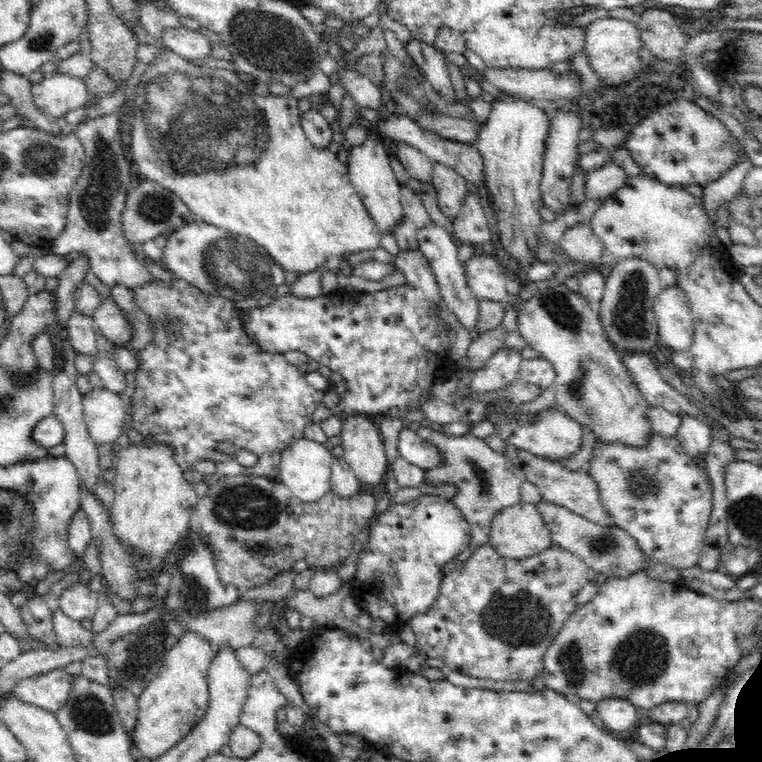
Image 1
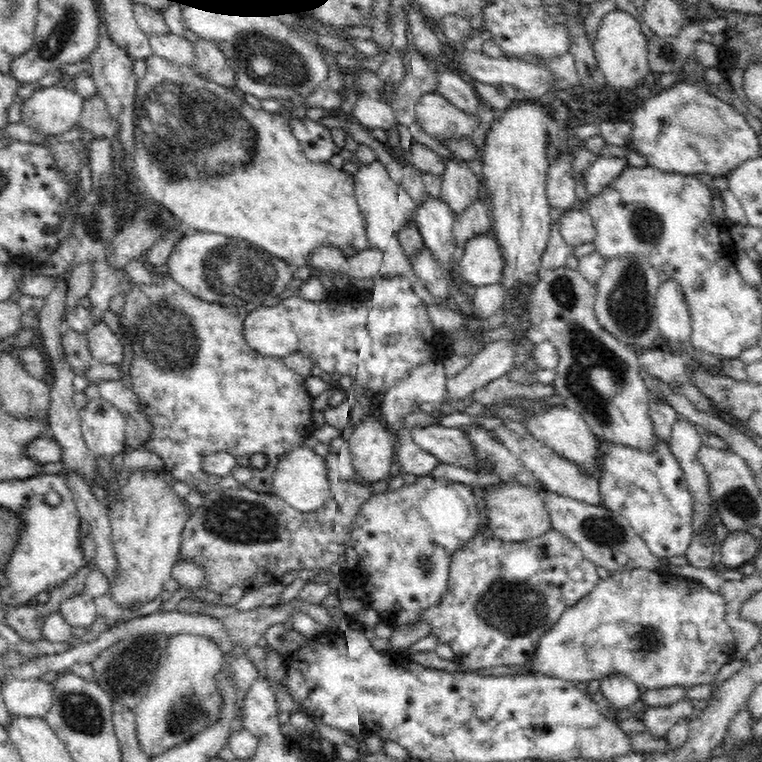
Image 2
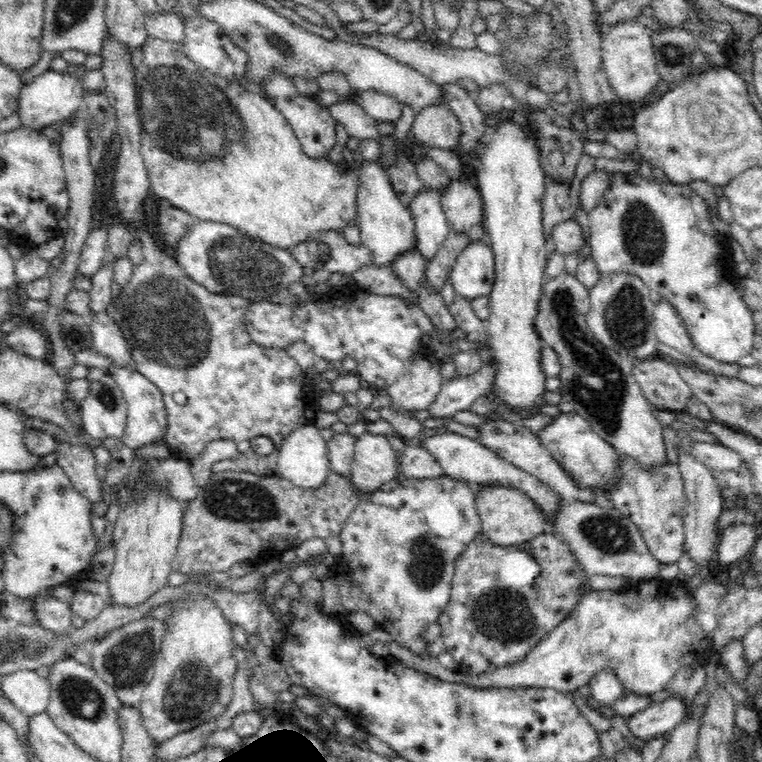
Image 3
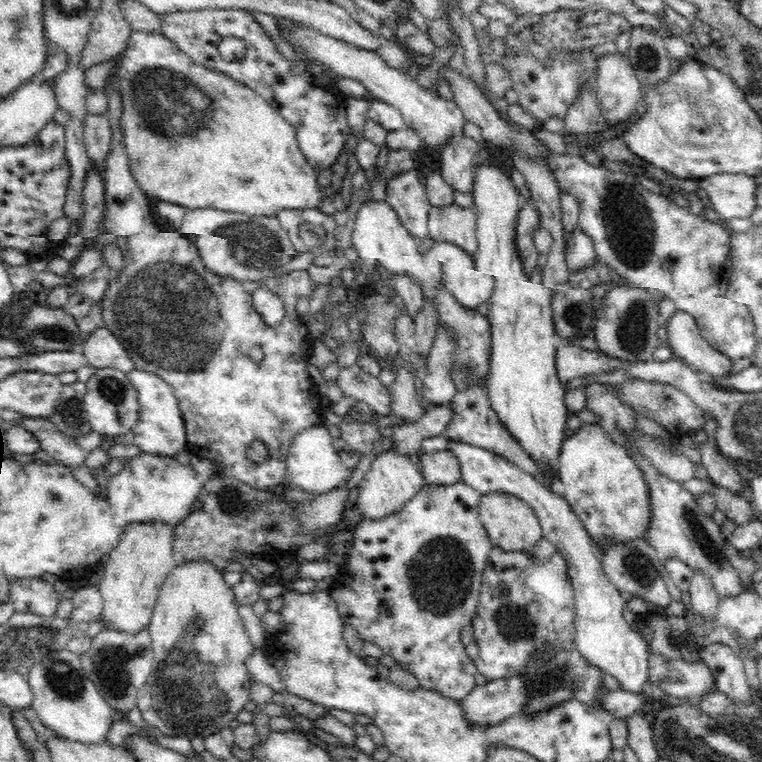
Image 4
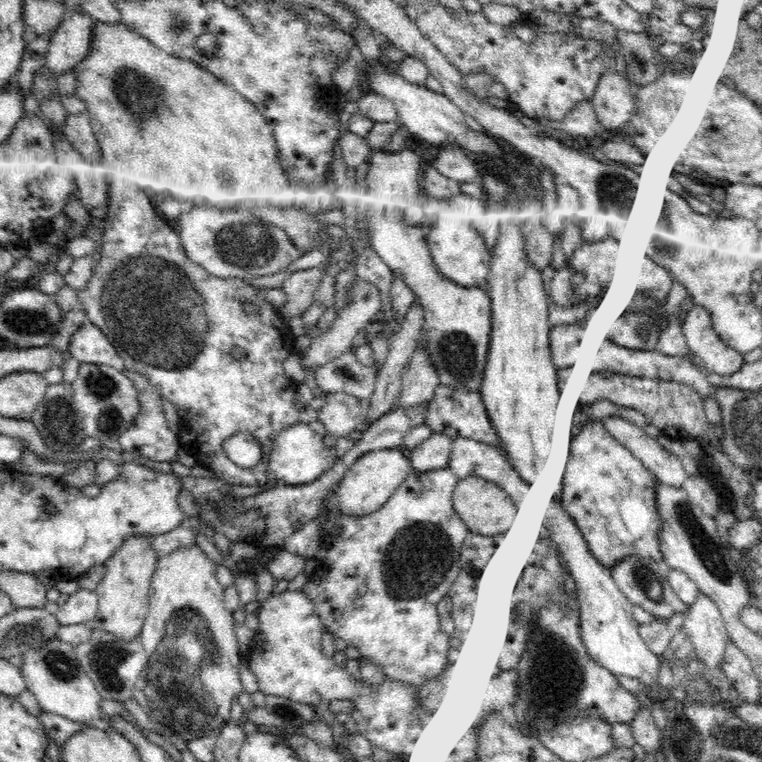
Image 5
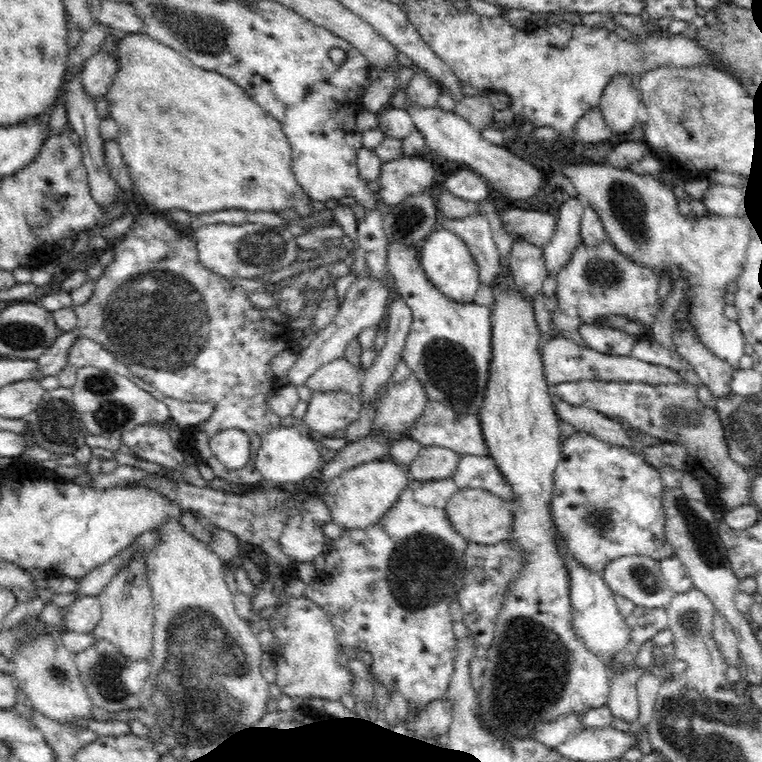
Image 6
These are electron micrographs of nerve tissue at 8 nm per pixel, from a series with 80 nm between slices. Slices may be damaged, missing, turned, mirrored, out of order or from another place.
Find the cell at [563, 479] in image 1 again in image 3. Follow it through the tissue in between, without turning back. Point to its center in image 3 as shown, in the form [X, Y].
[513, 443]

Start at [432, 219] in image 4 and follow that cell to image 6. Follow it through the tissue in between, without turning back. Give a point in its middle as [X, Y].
[475, 230]

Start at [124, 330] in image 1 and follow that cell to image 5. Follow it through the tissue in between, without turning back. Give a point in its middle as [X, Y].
[88, 344]

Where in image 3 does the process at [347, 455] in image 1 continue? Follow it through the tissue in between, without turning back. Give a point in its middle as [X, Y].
[374, 462]

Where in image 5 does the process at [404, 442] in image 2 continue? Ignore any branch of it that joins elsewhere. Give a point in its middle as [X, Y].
[433, 455]

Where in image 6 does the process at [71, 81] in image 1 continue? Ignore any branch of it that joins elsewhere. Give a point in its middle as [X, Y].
[4, 151]

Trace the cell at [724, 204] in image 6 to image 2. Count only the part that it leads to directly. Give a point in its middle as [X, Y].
[753, 182]

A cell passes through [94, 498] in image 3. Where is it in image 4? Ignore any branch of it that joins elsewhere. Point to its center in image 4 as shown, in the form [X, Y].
[71, 452]

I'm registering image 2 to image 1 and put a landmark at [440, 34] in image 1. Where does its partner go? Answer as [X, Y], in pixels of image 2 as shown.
[455, 30]

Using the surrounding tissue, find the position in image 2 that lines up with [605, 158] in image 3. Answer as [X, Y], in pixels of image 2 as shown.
[602, 151]

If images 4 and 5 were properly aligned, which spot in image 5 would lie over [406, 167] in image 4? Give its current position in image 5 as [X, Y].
[400, 158]

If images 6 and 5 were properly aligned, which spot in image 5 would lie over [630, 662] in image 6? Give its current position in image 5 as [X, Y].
[643, 679]

